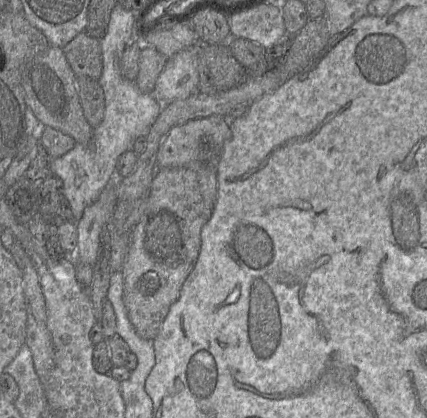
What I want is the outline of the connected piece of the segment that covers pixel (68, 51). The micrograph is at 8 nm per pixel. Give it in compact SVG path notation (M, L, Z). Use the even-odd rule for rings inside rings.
M85 31L79 33L62 48L66 60L76 76L98 80L102 73L100 40Z

